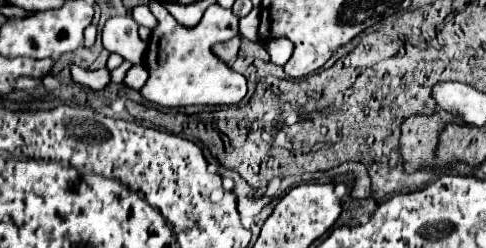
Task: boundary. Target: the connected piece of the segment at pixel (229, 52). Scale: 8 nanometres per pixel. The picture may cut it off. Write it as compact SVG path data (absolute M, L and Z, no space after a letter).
M235 36L235 38L231 38L229 42L217 44L217 46L215 46L215 52L217 52L217 56L221 56L227 64L231 64L231 62L235 60L239 48L241 48L241 36Z

